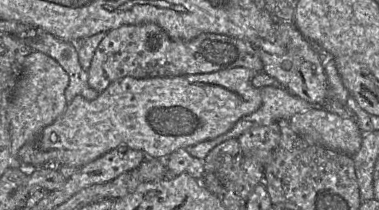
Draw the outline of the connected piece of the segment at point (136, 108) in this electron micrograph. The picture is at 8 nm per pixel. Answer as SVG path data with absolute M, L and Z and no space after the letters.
M235 67L211 73L175 77L123 77L111 83L93 100L78 95L67 104L64 112L46 126L35 143L25 144L18 152L20 165L26 168L82 167L112 149L129 147L144 152L147 157L164 159L179 148L214 139L229 131L239 120L257 111L262 104L260 89L252 85L257 73Z

